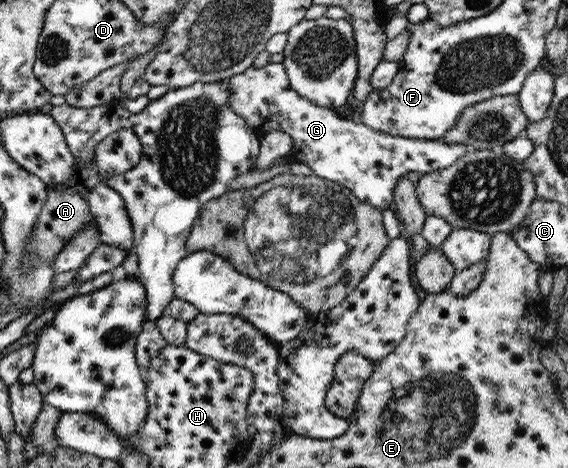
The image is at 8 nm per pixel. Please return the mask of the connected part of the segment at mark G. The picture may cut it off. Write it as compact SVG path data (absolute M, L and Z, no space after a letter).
M269 63L261 68L253 66L245 72L233 75L228 79L228 101L238 115L241 115L261 138L266 132L280 130L286 132L293 139L289 156L294 162L300 161L307 164L315 176L320 176L327 181L339 182L359 199L378 209L393 207L396 180L405 177L408 172L417 172L420 176L445 168L453 164L457 158L465 156L471 146L464 144L449 144L442 140L408 139L402 136L393 136L389 133L379 132L369 128L366 124L356 123L337 115L332 108L323 108L303 98L294 88L291 88L289 77L283 63Z

